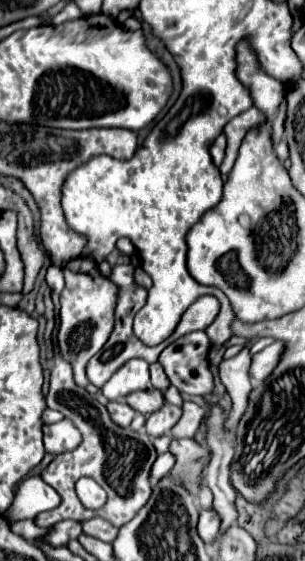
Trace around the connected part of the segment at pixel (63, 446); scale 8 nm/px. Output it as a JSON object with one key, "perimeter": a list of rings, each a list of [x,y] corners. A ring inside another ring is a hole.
{"perimeter":[[[60,420],[56,424],[44,426],[44,446],[50,454],[62,454],[74,450],[82,440],[80,432],[70,420]]]}

